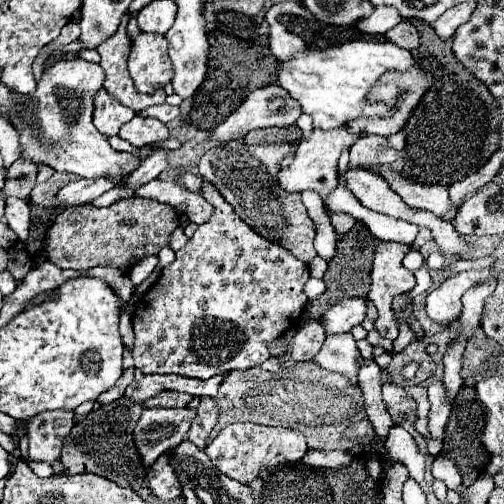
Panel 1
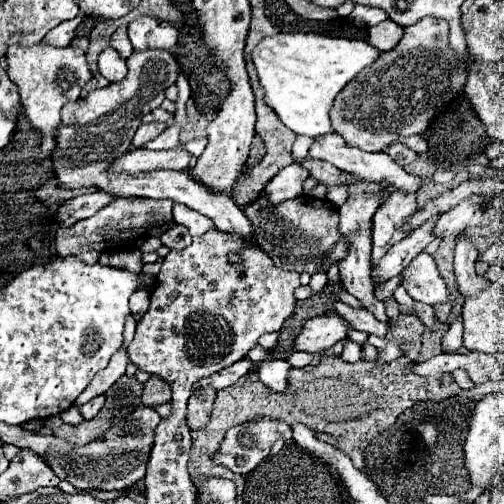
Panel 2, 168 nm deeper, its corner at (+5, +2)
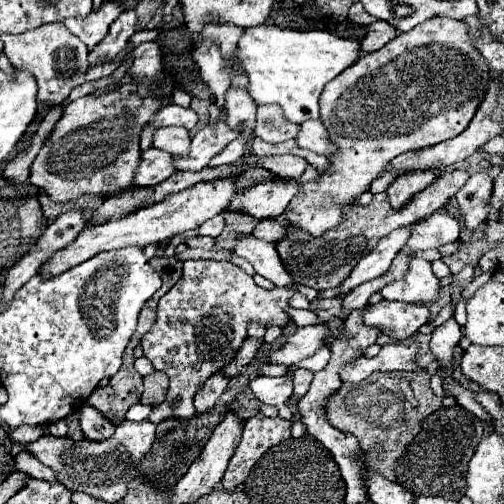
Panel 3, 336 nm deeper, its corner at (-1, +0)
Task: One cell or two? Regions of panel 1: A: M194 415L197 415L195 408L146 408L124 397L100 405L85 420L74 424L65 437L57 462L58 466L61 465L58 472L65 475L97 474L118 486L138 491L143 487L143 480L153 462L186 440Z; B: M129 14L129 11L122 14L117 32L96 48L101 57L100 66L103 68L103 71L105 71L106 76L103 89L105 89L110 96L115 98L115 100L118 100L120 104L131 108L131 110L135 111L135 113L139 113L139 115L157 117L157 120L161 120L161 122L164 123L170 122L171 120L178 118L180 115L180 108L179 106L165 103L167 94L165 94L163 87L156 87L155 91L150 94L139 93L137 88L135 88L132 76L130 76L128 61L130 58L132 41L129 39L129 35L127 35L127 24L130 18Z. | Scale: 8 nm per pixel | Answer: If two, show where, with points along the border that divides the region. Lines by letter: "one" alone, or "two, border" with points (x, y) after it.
A: two, border (143, 406), (134, 426), (133, 436), (142, 464), (147, 469)
B: two, border (165, 103), (150, 105), (137, 112)

